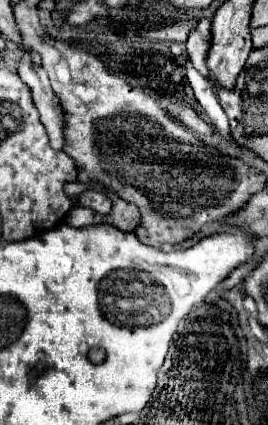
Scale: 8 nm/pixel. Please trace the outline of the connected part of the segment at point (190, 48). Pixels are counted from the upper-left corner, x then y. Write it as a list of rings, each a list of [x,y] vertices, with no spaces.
[[[199,18],[197,28],[193,28],[193,32],[189,32],[189,38],[185,42],[187,46],[187,54],[193,62],[193,66],[205,76],[207,68],[205,68],[205,54],[209,48],[209,38],[211,38],[211,20],[207,18]]]

